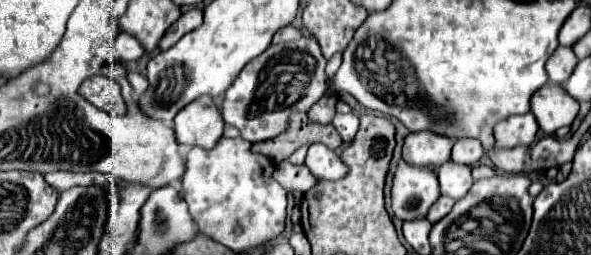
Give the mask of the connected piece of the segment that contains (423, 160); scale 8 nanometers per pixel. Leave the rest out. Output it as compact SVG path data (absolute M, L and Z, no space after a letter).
M429 130L409 132L403 144L403 158L415 166L441 166L451 158L453 140Z

